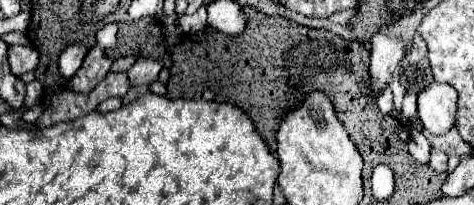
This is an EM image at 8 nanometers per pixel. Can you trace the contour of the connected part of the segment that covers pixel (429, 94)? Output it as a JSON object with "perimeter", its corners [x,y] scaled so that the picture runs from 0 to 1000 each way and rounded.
{"perimeter":[[[909,400],[880,488],[880,566],[909,654],[939,654],[960,615],[964,449],[951,410]]]}

